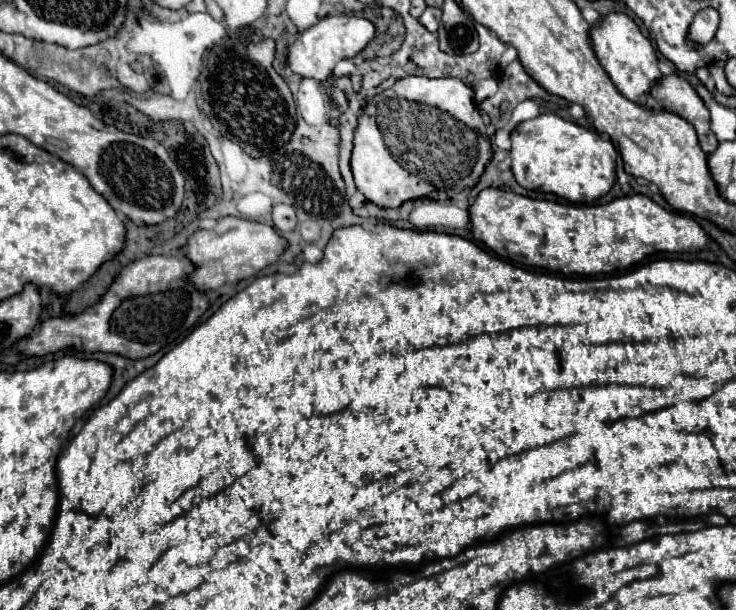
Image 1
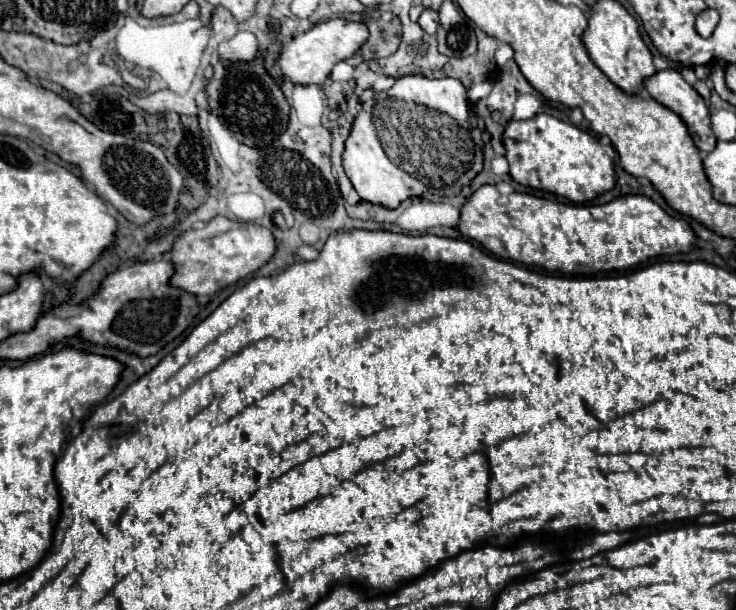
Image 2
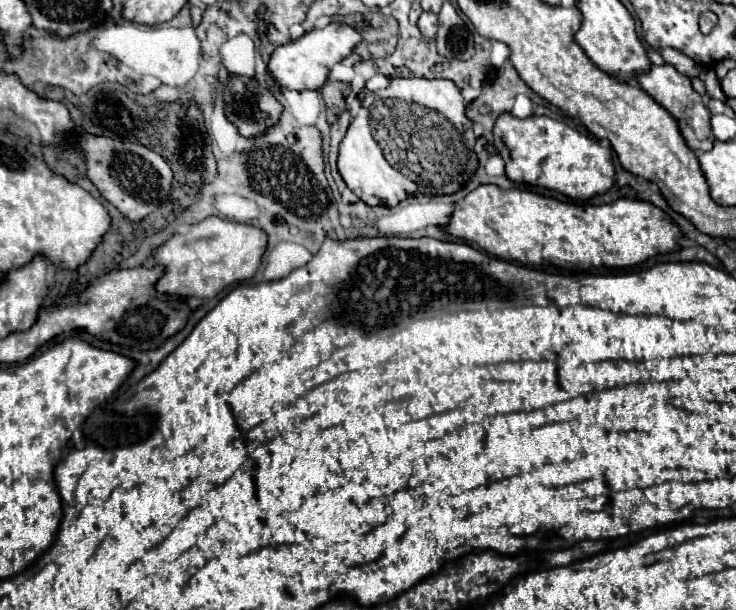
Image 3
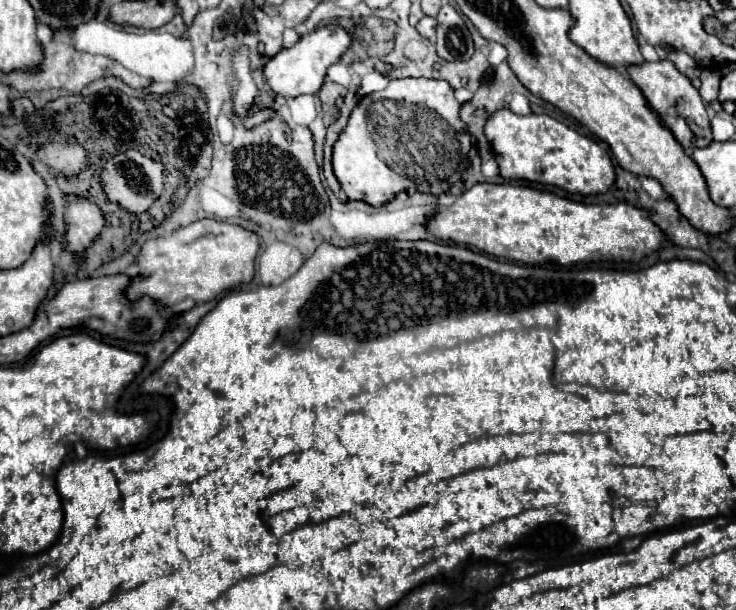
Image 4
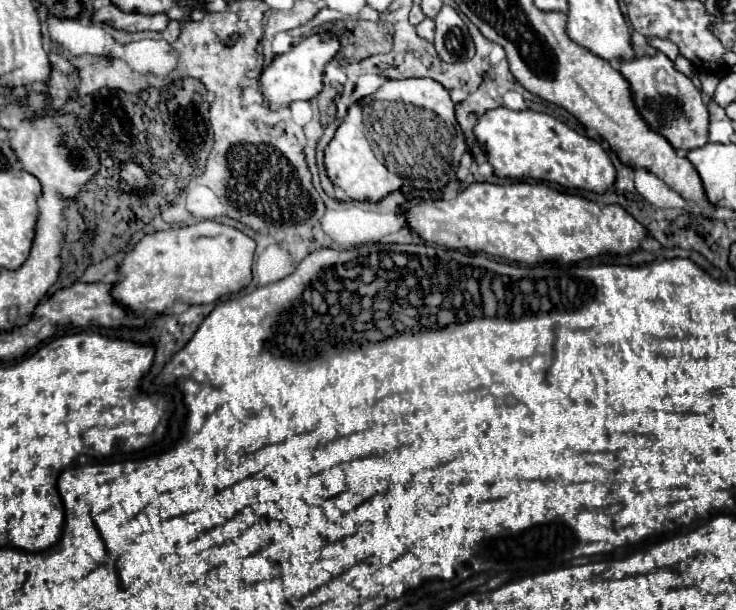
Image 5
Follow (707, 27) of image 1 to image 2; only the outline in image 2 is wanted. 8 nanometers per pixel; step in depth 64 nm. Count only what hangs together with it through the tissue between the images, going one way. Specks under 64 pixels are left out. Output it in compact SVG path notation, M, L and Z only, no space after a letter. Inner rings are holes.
M707 9L696 16L696 32L698 32L700 36L708 38L708 36L710 36L710 32L713 32L713 29L712 31L710 29L710 22L712 24L713 21L710 20L715 20L715 15L717 14L715 14L714 9Z

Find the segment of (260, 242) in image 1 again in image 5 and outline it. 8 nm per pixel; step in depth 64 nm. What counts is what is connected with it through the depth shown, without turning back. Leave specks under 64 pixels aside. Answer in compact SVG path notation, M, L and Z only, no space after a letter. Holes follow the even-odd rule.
M202 220L192 226L148 234L134 246L134 250L120 264L118 272L122 274L122 278L114 284L112 296L116 298L116 302L126 306L134 314L146 314L146 310L166 312L174 306L176 300L188 304L210 304L220 300L222 296L228 296L228 292L232 294L242 290L252 282L254 250L256 242L250 236L236 230L234 226L218 224L214 220Z

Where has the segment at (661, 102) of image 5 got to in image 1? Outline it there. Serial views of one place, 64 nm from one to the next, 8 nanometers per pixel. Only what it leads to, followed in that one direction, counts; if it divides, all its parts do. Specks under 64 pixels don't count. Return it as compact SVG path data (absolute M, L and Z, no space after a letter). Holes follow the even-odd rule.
M678 74L664 76L652 88L652 98L662 110L684 118L696 128L698 142L706 154L712 154L718 148L718 140L710 130L710 112L688 80Z

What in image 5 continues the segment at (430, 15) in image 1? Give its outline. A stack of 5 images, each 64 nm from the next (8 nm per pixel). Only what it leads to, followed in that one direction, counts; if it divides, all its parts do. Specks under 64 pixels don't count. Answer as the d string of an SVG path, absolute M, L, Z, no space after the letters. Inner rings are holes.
M424 18L424 20L416 26L416 30L418 30L418 36L420 36L420 38L424 38L424 40L428 40L428 42L434 42L434 20L432 20L432 18Z

